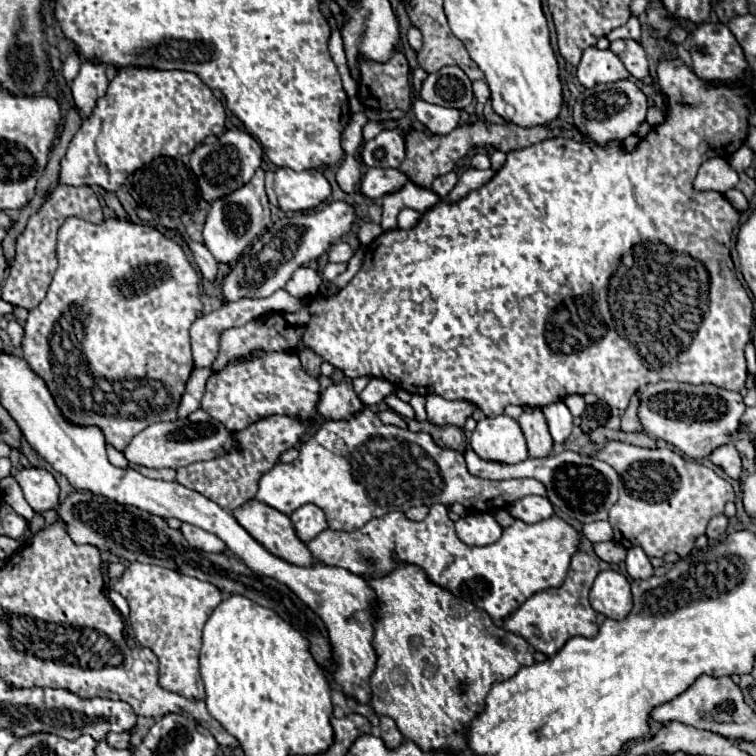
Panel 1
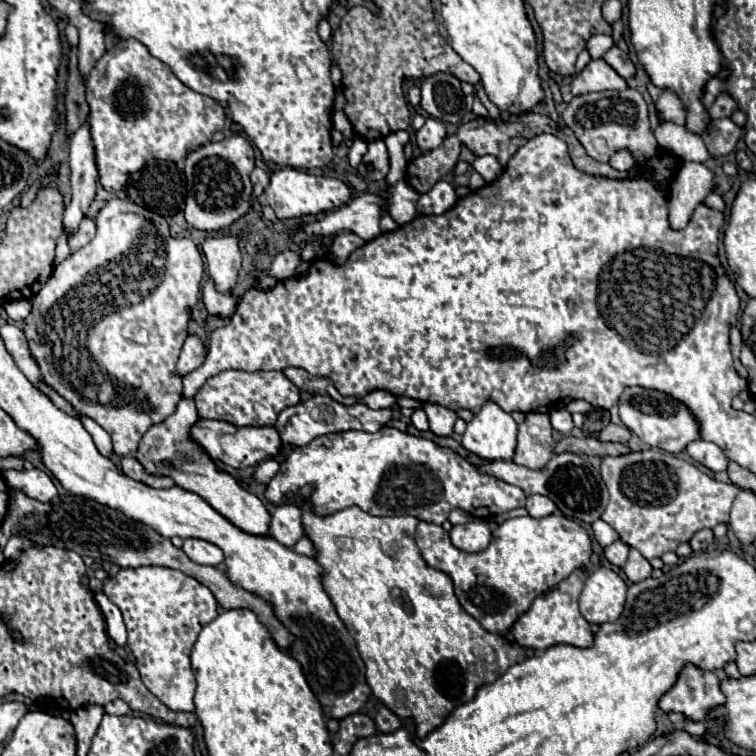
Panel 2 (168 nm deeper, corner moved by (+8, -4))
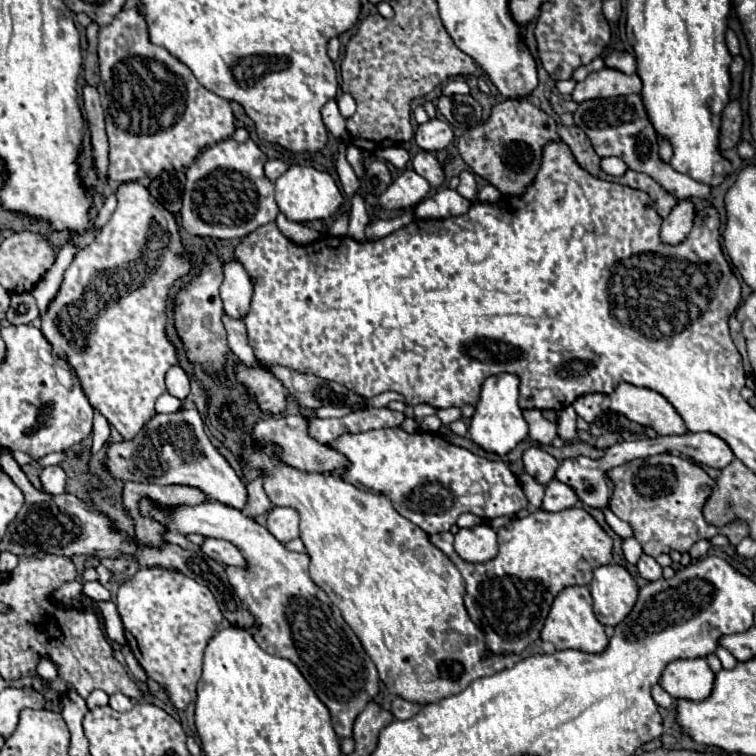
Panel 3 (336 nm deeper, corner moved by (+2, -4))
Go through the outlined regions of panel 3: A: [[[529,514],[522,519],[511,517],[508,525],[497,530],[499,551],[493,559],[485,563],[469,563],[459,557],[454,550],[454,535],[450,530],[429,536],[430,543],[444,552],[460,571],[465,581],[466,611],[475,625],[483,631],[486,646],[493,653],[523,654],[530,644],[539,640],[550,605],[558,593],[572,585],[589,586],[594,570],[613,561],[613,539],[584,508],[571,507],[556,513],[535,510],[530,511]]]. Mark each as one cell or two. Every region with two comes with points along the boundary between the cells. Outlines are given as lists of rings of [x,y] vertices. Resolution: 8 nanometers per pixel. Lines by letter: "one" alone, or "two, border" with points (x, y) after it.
A: one

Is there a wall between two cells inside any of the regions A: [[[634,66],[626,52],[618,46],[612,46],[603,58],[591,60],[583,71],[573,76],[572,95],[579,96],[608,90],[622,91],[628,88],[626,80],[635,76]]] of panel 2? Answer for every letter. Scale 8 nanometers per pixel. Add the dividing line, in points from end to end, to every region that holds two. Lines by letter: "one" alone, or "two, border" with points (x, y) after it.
A: two, border (602, 58), (614, 69), (625, 80)

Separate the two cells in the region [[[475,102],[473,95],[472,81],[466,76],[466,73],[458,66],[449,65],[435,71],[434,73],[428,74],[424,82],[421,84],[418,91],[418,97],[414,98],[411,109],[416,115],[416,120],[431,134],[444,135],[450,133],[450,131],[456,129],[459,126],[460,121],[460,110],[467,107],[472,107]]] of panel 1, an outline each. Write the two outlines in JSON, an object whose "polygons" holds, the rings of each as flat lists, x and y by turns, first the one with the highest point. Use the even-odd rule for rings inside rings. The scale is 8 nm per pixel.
{"polygons":[[[449,65,428,74,418,91,426,103,465,109,475,102,472,81,458,66]],[[416,97,411,109,416,115,416,120,431,134,448,134,459,126,461,111,455,107,442,107,426,103,423,99]]]}

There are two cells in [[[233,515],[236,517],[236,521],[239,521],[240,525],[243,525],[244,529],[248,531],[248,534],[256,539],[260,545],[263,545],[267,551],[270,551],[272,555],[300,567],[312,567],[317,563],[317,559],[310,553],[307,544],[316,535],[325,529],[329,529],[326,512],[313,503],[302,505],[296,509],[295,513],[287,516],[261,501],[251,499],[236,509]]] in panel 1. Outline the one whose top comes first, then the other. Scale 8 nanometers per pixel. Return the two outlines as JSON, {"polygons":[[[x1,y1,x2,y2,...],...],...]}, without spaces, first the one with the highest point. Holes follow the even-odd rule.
{"polygons":[[[255,499,244,503,242,507,233,512,233,515,236,517,236,521,239,521,240,525,243,525,244,529,248,531,248,534,275,557,280,557,287,563,300,567,312,567,317,563,317,559,310,553,307,544,298,538,290,516,283,515,280,511,272,509,261,501,255,501]],[[307,503,296,509,295,513,290,515,290,521,296,529,298,538,304,544,308,544,325,529,329,529,326,512,313,503]]]}

